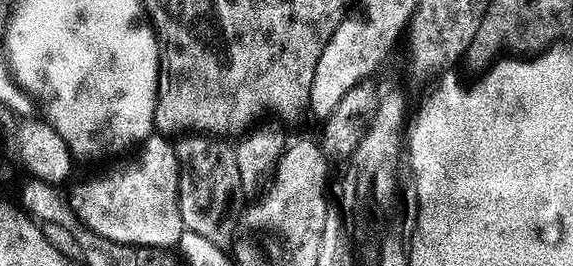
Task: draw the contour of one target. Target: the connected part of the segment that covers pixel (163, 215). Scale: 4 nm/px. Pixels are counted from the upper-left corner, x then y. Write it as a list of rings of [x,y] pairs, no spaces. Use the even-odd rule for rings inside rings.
[[[154,132],[129,157],[133,156],[122,166],[113,166],[106,174],[97,174],[87,179],[71,194],[76,221],[82,222],[80,225],[84,229],[99,235],[106,242],[135,247],[176,247],[185,230],[177,203],[181,163],[176,145],[168,137]]]

